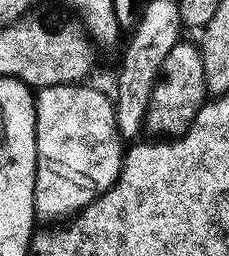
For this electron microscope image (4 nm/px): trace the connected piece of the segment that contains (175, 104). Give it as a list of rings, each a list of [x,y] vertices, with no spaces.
[[[180,40],[177,44],[173,44],[169,56],[165,56],[161,64],[159,81],[155,83],[153,96],[149,100],[146,129],[148,131],[151,129],[155,133],[152,135],[162,136],[167,140],[185,133],[193,124],[207,97],[202,49],[196,43],[194,46],[187,40]]]

